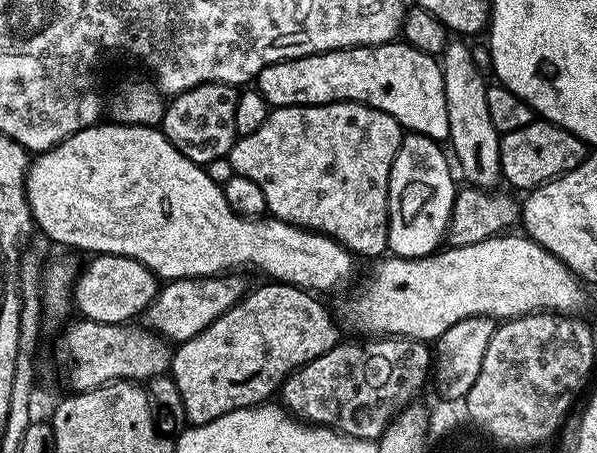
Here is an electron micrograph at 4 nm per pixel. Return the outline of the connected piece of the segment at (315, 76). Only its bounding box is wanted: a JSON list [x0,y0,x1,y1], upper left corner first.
[257,42,450,141]

